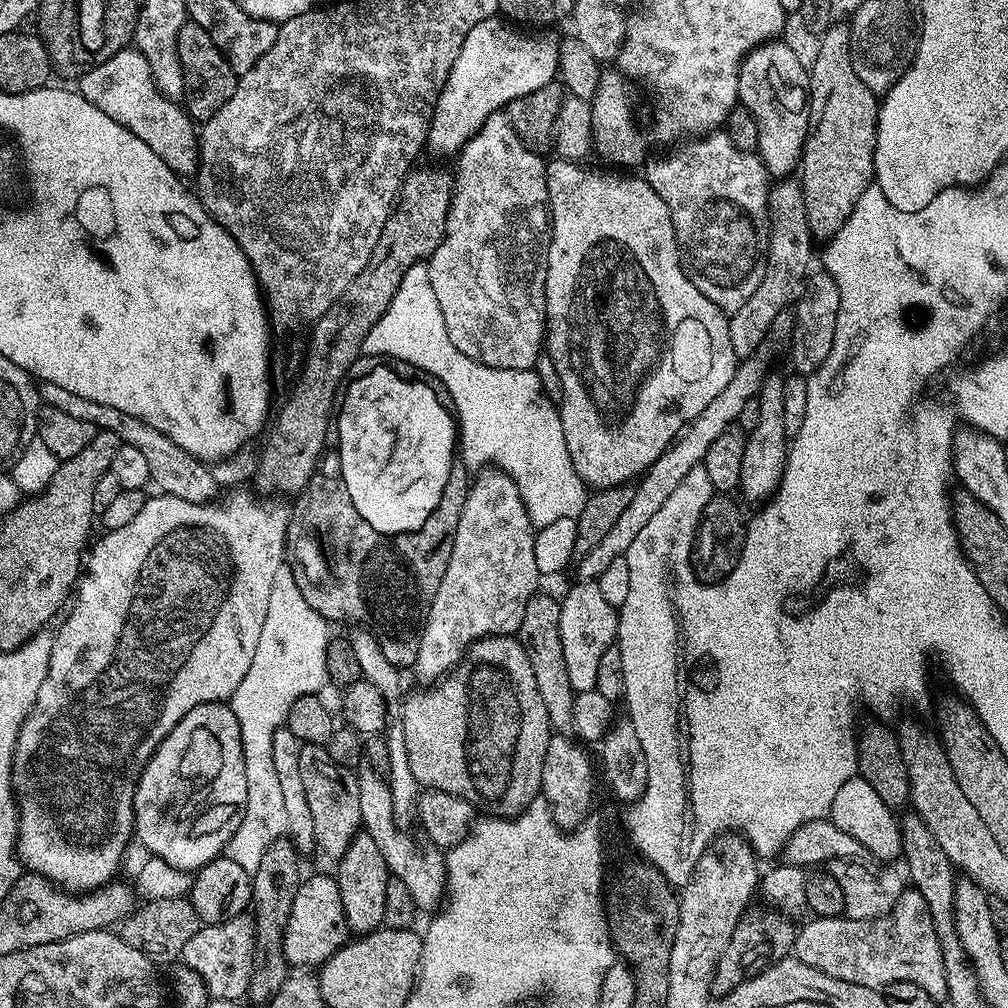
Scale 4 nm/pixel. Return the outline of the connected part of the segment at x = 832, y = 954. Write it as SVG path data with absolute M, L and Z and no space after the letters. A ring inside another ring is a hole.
M915 890L901 891L892 911L883 921L884 929L881 932L868 932L869 925L862 920L847 919L844 916L818 916L809 919L809 924L800 924L796 933L794 955L802 960L830 974L839 980L854 982L858 986L885 989L890 982L918 982L930 998L937 1002L943 1001L948 995L946 986L946 970L942 962L942 950L938 942L938 934L934 930L934 922L930 918L930 910L926 906L926 898Z

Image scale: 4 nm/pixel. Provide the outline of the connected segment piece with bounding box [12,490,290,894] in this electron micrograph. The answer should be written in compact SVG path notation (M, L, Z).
M232 490L228 497L221 504L219 502L211 502L199 504L198 502L184 501L180 497L172 497L163 494L149 495L144 501L141 512L128 523L127 526L118 526L118 530L113 532L105 531L104 537L100 541L91 545L90 551L86 556L86 567L83 569L82 575L78 581L78 587L74 592L74 603L71 605L72 613L64 620L64 625L60 629L55 629L54 639L52 641L52 649L50 650L50 666L46 670L46 678L42 678L42 686L36 695L36 701L31 710L28 711L28 717L22 722L20 733L16 739L14 746L14 754L12 755L12 793L15 796L16 812L17 812L17 836L16 836L16 855L20 859L21 865L27 871L36 872L39 876L44 876L51 880L53 884L73 893L83 894L91 892L98 888L103 888L105 884L111 884L117 879L116 871L120 872L124 851L128 847L134 836L134 819L132 814L132 793L134 785L143 770L144 765L148 763L149 758L156 753L156 748L166 738L166 734L170 734L170 730L174 730L174 726L178 726L178 722L182 722L182 718L194 706L202 706L203 704L218 704L221 702L231 701L234 690L238 690L238 682L242 682L246 678L246 674L250 670L250 662L254 662L254 650L258 650L258 638L261 637L262 622L266 617L266 606L270 606L270 586L274 582L274 574L278 574L278 570L286 560L286 537L288 534L288 517L290 515L289 505L283 504L283 499L264 498L268 500L259 500L255 496L257 493L240 492L244 490Z

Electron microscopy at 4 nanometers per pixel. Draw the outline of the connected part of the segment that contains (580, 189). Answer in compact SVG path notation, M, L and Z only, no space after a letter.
M559 158L549 159L546 164L548 170L548 203L550 205L550 239L548 242L548 269L546 270L546 314L548 315L546 321L546 355L554 362L554 370L556 371L558 381L558 407L560 410L560 421L562 422L562 434L566 438L566 450L570 450L572 471L579 479L581 476L589 484L589 489L595 490L597 488L609 488L610 486L627 484L643 476L647 472L648 467L688 427L689 422L694 418L698 418L698 414L702 414L702 410L706 410L707 404L718 394L722 394L722 390L726 390L726 386L730 386L730 378L734 378L738 361L734 354L734 346L730 346L728 316L721 308L714 306L714 302L710 302L710 298L706 298L706 294L702 294L702 290L698 290L692 285L688 273L684 270L680 258L680 247L676 245L674 226L672 225L670 210L666 206L666 202L662 202L662 198L658 198L658 194L648 185L647 179L640 177L639 180L638 177L632 176L636 174L621 174L616 170L608 170L612 172L599 172L596 168L583 168L584 166L583 163L574 160L561 160Z

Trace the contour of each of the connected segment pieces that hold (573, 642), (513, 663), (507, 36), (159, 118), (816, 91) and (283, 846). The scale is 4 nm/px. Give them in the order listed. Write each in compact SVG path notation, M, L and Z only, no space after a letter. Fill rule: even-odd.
M576 582L560 600L560 633L562 654L566 658L566 672L570 674L573 693L595 689L600 673L602 654L613 647L618 636L618 612L606 598L596 582Z
M515 635L483 636L480 640L475 640L452 671L431 686L424 686L421 692L411 692L403 697L404 709L400 712L398 724L404 729L406 758L410 758L410 774L414 774L421 789L437 788L446 794L454 794L458 798L469 800L481 813L501 818L520 815L527 810L530 802L538 799L542 792L542 762L546 762L546 746L553 738L554 729L551 718L546 714L546 702L542 702L542 694L538 694L538 682L534 682L534 666L530 666L530 658Z
M500 18L483 20L466 34L466 42L462 42L462 50L458 50L458 58L454 58L454 66L450 66L450 78L446 78L446 86L442 86L438 102L432 111L432 120L428 123L427 151L436 156L455 157L464 143L490 118L490 114L507 109L514 98L522 98L526 94L534 94L538 86L546 86L557 79L559 68L559 48L561 41L547 36L544 30L525 30L513 26Z
M135 46L122 48L108 60L94 65L79 77L78 84L80 84L78 91L86 98L86 102L98 106L98 110L102 110L102 114L106 114L106 118L114 118L114 122L118 122L118 126L130 130L130 134L142 138L142 142L146 142L146 146L150 146L150 150L154 150L154 154L158 154L158 158L162 158L162 162L166 162L166 166L170 166L170 170L177 176L195 177L200 159L197 125L175 99L164 96L156 89L156 83L150 74L146 58L142 58L142 54Z
M833 28L827 40L818 42L821 49L820 56L811 57L808 74L808 136L804 140L804 153L800 156L798 179L804 191L806 222L813 237L820 242L827 241L835 232L842 230L858 198L862 198L862 190L866 190L874 180L876 123L880 105L877 95L872 93L866 84L856 80L856 76L852 74L845 48L846 41L847 32L844 28Z
M286 838L273 842L262 854L258 870L252 877L252 902L250 915L254 922L254 964L250 974L250 986L247 999L260 1006L267 1005L274 994L286 982L290 975L290 965L284 956L284 931L286 922L290 922L290 906L294 906L294 894L298 894L298 886L302 879L300 873L301 853Z

